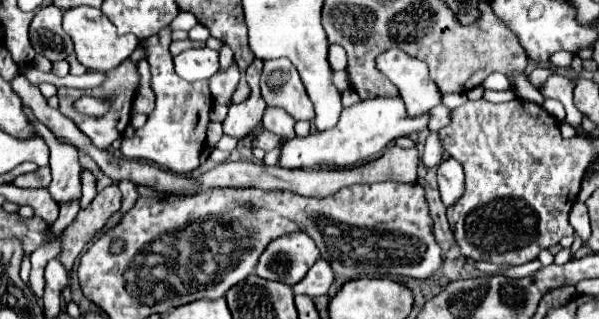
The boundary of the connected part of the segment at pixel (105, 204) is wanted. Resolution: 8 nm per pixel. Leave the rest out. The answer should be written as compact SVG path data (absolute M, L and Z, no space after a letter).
M113 183L105 189L101 189L87 209L79 211L75 221L63 233L63 251L59 255L59 261L65 265L67 271L71 271L77 255L93 239L93 235L99 231L99 227L103 227L107 223L107 219L115 211L119 211L119 207L121 207L121 191Z

